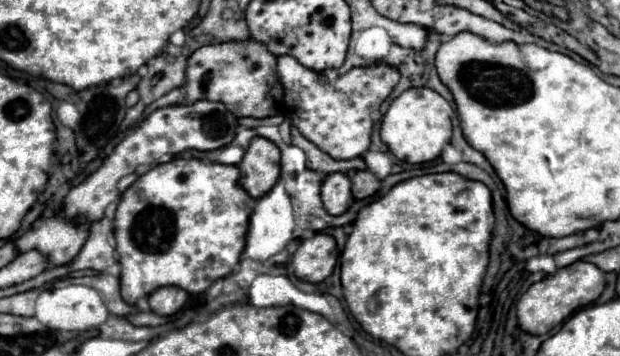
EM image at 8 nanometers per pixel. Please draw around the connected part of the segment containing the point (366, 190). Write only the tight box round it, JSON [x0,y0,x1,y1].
[352,171,380,199]

